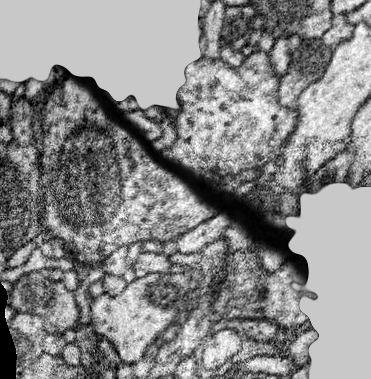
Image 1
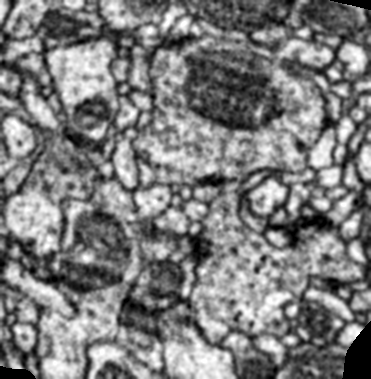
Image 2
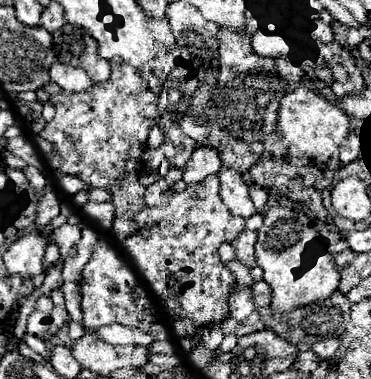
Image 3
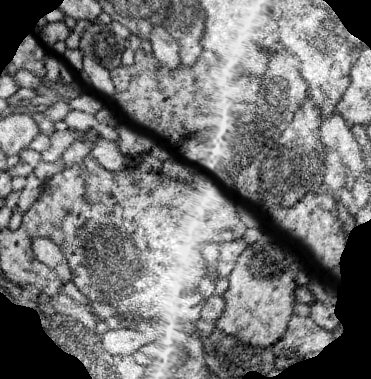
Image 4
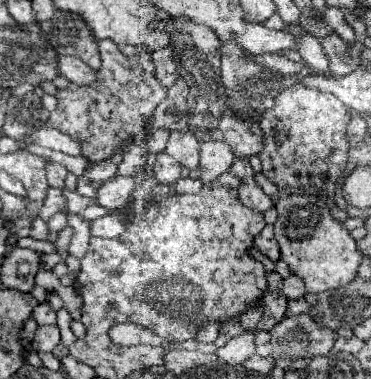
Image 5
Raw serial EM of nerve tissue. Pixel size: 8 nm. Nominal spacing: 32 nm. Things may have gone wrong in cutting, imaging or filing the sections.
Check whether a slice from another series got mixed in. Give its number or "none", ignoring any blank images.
none

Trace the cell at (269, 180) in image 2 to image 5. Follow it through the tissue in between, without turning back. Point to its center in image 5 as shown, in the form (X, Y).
(116, 193)

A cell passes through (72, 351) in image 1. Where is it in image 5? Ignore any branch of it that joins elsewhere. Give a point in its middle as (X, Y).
(365, 330)

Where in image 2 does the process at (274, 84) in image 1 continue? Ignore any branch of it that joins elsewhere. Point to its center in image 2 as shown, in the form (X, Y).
(243, 283)

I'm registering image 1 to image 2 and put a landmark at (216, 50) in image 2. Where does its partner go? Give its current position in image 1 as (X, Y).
(57, 207)

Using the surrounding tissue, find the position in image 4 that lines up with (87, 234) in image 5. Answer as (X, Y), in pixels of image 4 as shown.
(92, 148)

